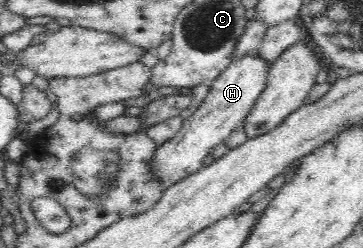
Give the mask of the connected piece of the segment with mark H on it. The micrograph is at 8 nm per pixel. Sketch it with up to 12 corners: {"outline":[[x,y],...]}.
{"outline":[[257,50],[211,82],[152,177],[181,182],[242,126],[267,83]]}

